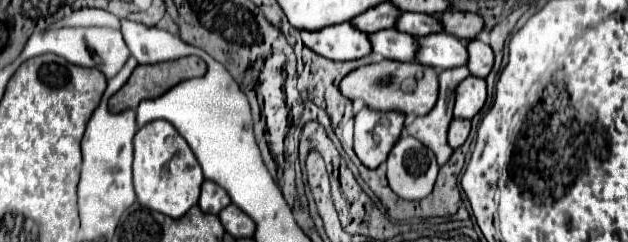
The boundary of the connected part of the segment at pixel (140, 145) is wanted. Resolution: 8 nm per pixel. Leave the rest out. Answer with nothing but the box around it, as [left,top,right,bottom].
[133,121,203,219]

